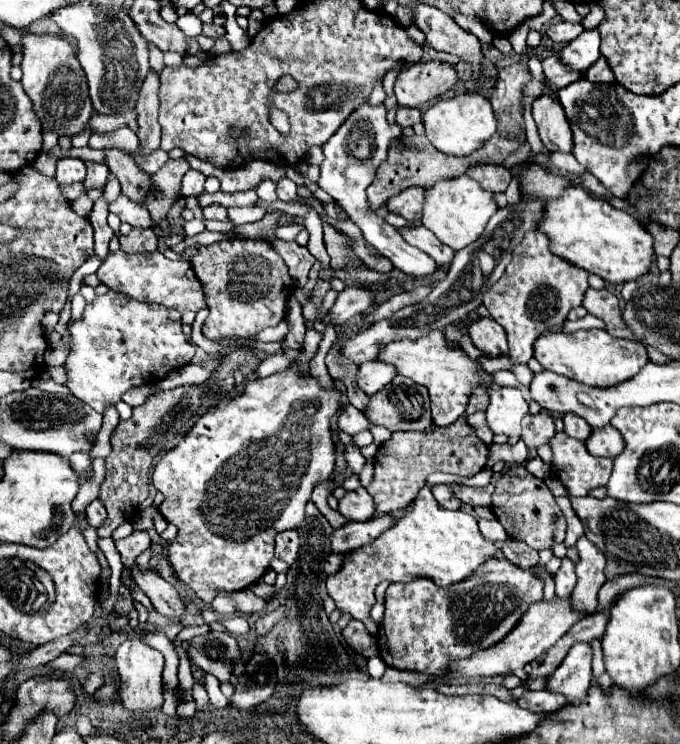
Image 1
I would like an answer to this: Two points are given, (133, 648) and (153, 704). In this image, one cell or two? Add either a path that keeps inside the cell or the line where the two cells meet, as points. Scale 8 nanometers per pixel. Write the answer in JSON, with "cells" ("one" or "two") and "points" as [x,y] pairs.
{"cells":"one","points":[[149,703]]}

